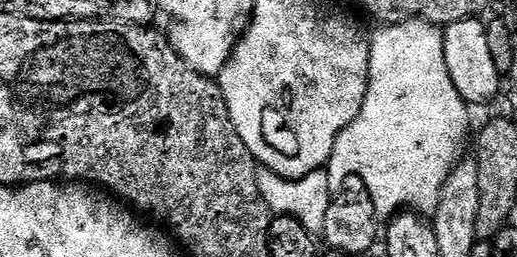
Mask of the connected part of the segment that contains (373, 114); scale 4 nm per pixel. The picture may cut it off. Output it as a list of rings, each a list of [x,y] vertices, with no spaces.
[[[415,18],[378,31],[382,32],[376,33],[370,40],[368,94],[358,117],[336,138],[334,153],[328,165],[330,179],[338,182],[345,176],[359,176],[366,187],[365,195],[379,217],[390,218],[403,210],[415,214],[433,214],[447,178],[459,163],[462,139],[470,128],[471,109],[462,100],[449,76],[441,27]]]

